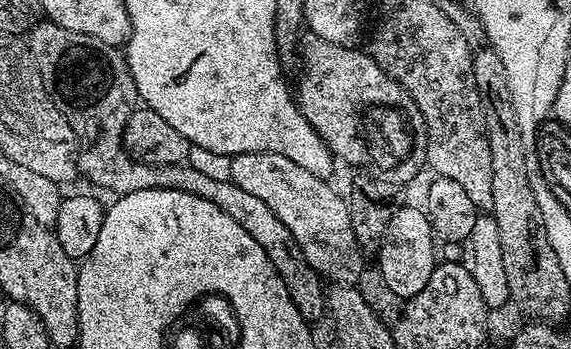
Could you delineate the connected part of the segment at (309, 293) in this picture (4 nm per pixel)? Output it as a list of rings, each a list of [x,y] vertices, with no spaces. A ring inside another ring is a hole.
[[[42,19],[42,22],[37,25],[38,22],[29,30],[28,36],[30,38],[25,38],[24,45],[29,52],[31,61],[38,69],[40,79],[46,84],[47,89],[53,91],[50,95],[52,103],[64,114],[72,127],[76,142],[77,172],[81,176],[83,173],[92,184],[99,185],[100,188],[114,193],[110,195],[135,193],[145,189],[179,189],[182,193],[200,195],[204,199],[208,199],[208,203],[216,203],[216,207],[220,207],[220,211],[232,215],[232,219],[236,219],[236,223],[240,223],[240,227],[244,227],[244,231],[248,231],[248,235],[252,235],[252,239],[256,239],[256,243],[260,243],[260,247],[264,247],[268,259],[284,279],[284,287],[288,287],[288,295],[292,295],[292,303],[296,303],[300,315],[306,318],[307,322],[314,323],[314,320],[321,313],[324,313],[328,305],[328,297],[324,289],[322,293],[323,278],[319,277],[317,271],[304,259],[300,247],[292,239],[292,231],[288,231],[288,227],[284,227],[284,223],[280,223],[280,219],[276,219],[276,214],[268,208],[268,203],[256,199],[256,195],[244,191],[244,187],[236,187],[234,182],[229,179],[221,181],[218,177],[209,177],[204,170],[197,169],[196,166],[190,165],[191,163],[145,165],[139,161],[134,161],[127,155],[125,147],[122,146],[124,127],[139,104],[136,83],[132,79],[125,60],[118,59],[118,61],[110,62],[110,57],[106,54],[109,52],[95,47],[90,38],[68,31],[49,19]]]

